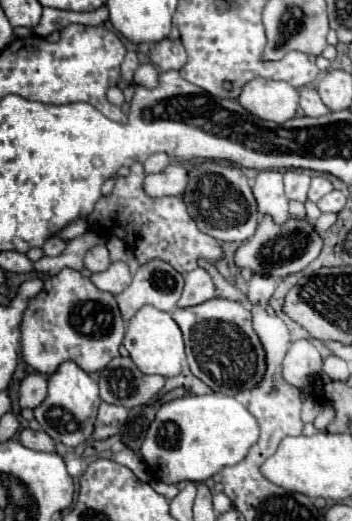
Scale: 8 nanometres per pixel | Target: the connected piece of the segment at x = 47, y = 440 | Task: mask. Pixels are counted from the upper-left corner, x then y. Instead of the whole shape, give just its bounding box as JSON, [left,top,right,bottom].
[20,430,56,452]

